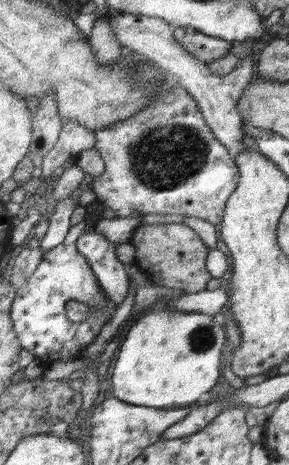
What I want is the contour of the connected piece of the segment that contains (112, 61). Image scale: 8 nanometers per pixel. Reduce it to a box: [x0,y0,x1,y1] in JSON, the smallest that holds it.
[89,16,122,65]

